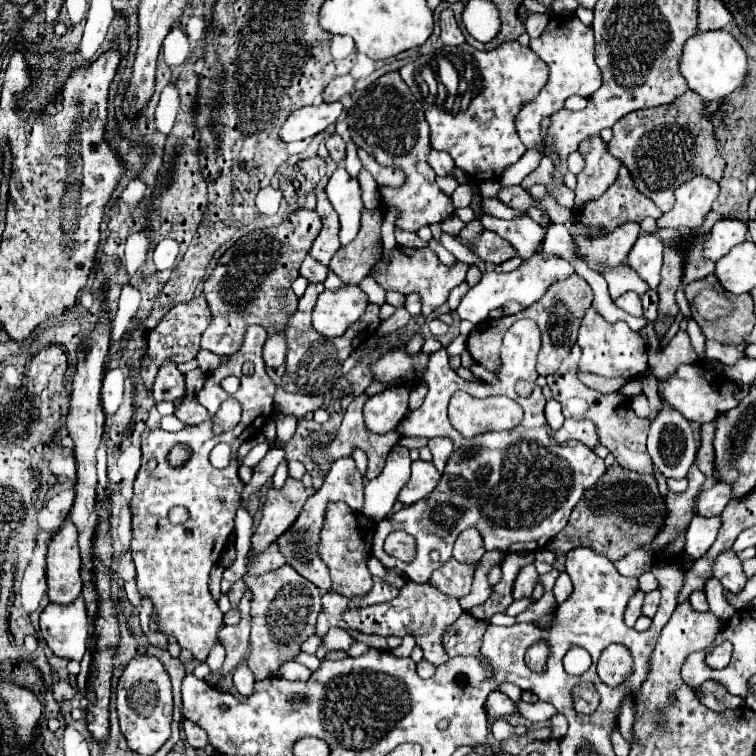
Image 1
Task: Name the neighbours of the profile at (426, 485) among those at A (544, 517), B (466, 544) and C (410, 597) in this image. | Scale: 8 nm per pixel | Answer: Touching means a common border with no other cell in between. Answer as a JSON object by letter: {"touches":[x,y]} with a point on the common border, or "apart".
{"A":{"touches":[426,495]},"B":"apart","C":"apart"}

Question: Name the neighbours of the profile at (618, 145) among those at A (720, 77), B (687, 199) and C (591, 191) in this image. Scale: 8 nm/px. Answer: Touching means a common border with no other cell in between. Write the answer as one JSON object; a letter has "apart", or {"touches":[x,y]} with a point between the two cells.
{"A":{"touches":[697,95]},"B":{"touches":[688,181]},"C":{"touches":[613,156]}}

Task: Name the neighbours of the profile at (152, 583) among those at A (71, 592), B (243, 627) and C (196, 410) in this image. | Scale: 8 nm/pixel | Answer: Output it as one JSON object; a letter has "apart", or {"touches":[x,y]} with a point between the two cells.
{"A":"apart","B":{"touches":[220,632]},"C":{"touches":[203,406]}}

